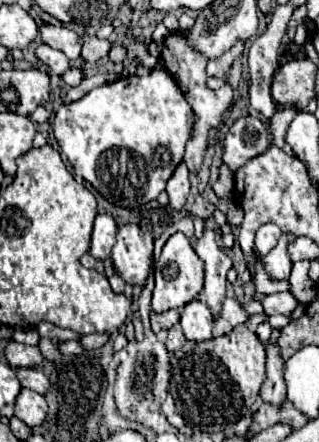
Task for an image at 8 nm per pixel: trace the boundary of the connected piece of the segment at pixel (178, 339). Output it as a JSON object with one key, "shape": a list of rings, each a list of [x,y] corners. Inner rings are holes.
{"shape":[[[177,324],[177,326],[173,326],[173,328],[169,330],[169,338],[167,338],[165,346],[167,346],[169,352],[175,352],[175,350],[179,350],[183,344],[185,344],[185,336],[183,336],[181,326]]]}

